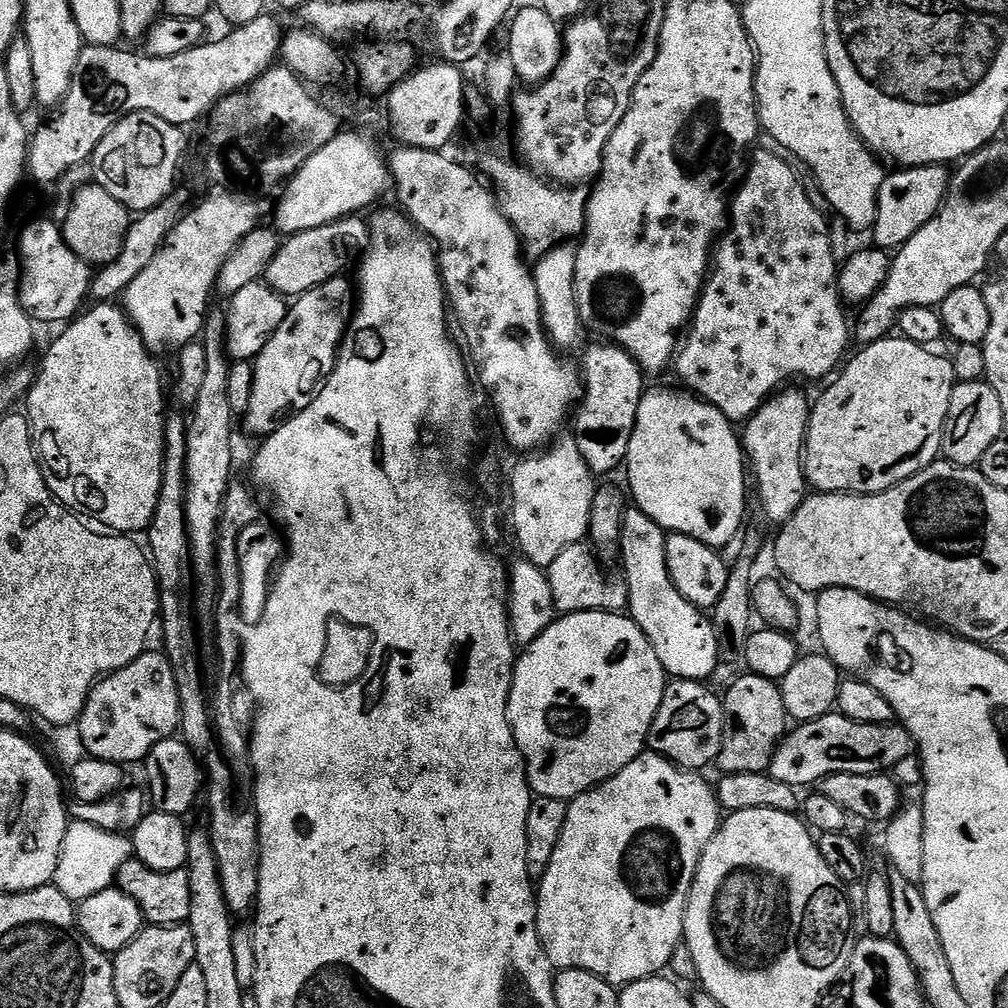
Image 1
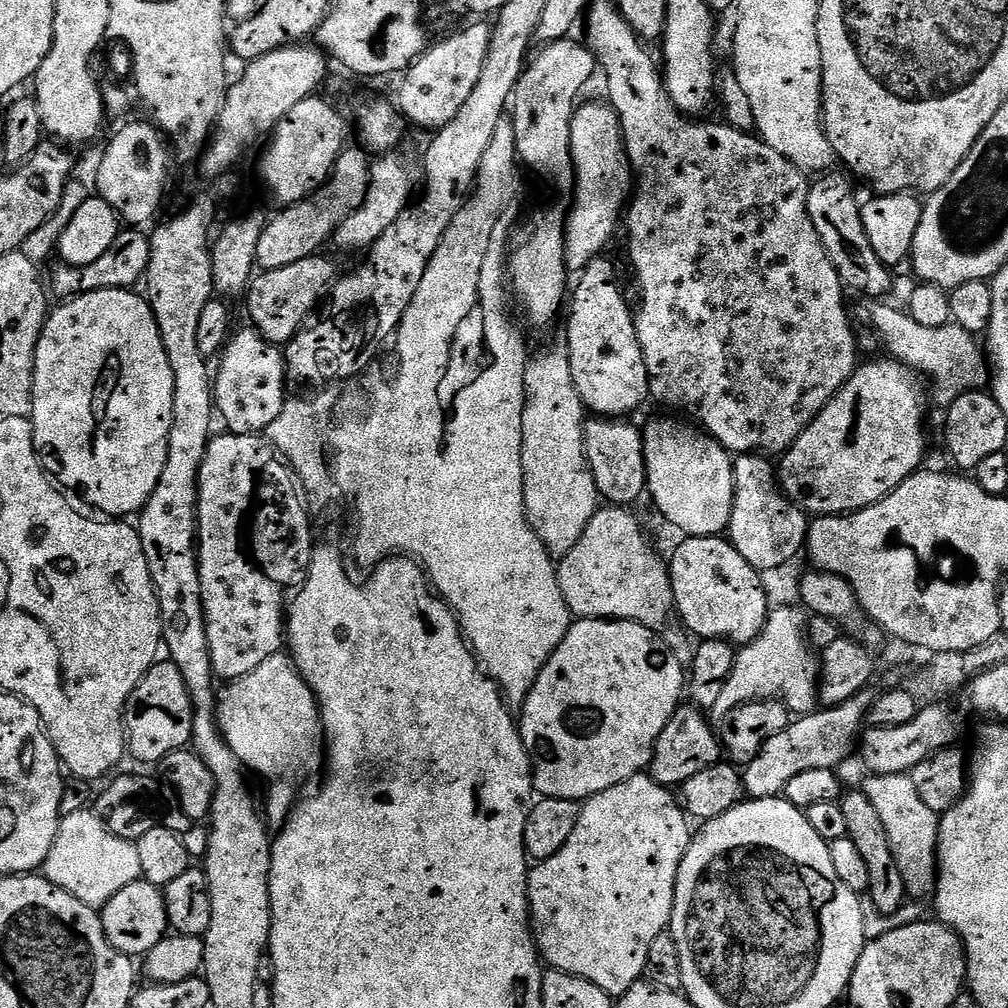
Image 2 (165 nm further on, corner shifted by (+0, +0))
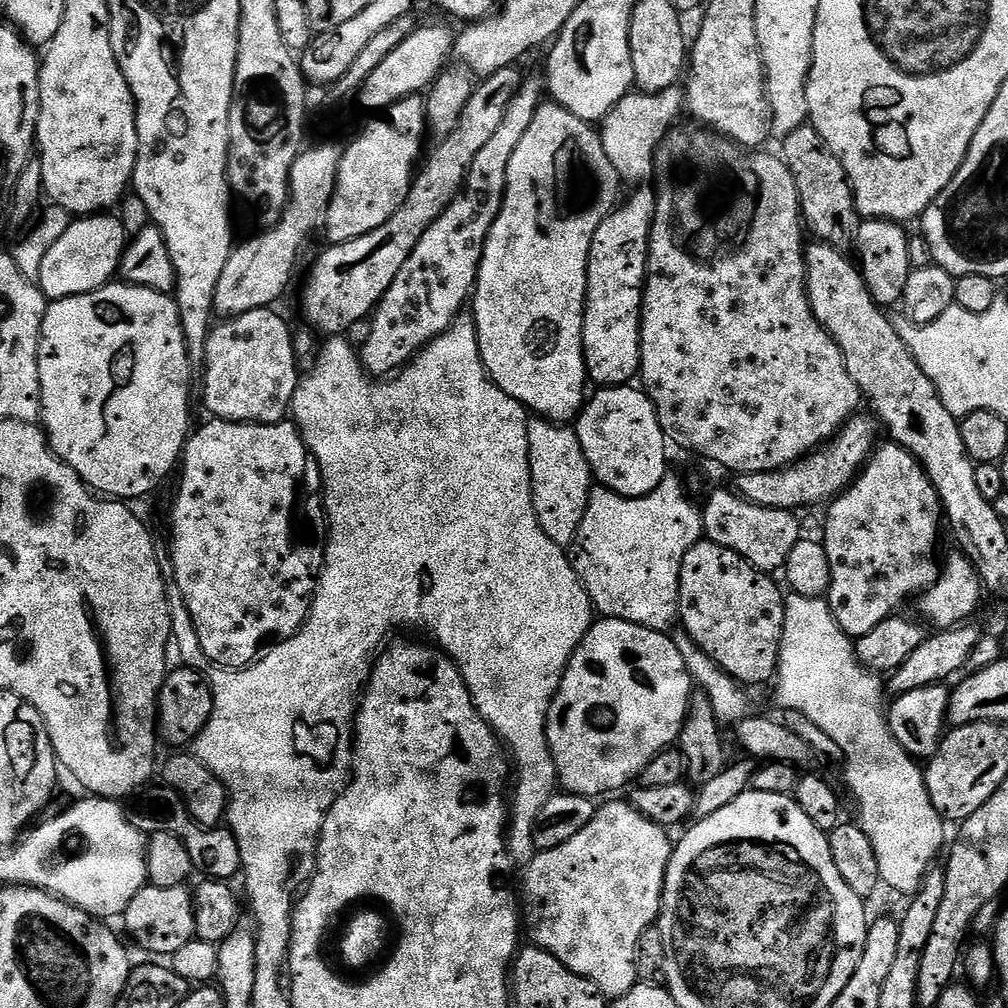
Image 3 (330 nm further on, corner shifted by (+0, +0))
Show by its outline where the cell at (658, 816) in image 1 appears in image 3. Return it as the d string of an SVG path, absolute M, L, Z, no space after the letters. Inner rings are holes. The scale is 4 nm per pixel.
M612 798L604 802L609 802L609 804L601 803L597 807L594 818L590 818L590 822L586 822L586 826L582 826L582 830L578 830L578 834L574 834L574 838L570 838L570 842L562 842L562 846L554 846L554 850L537 852L531 860L527 861L525 868L528 869L524 872L524 892L522 888L522 920L526 925L527 935L528 932L532 935L531 943L535 947L554 954L554 958L558 958L558 962L562 962L574 974L594 982L594 986L598 986L598 990L606 998L624 996L638 983L636 963L634 962L638 938L642 938L645 930L657 923L660 915L660 902L664 899L666 870L674 847L673 837L668 837L671 835L659 824L650 822L650 818L643 816L638 809L632 807L631 803L624 801L623 804L622 801L616 799L620 798Z

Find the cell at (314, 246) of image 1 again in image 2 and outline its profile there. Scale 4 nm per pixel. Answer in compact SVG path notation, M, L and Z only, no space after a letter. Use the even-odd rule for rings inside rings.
M393 150L377 155L371 161L368 193L362 206L358 206L358 210L351 212L338 226L334 237L334 244L338 247L371 249L372 243L382 238L382 234L386 234L386 230L390 230L390 226L394 226L396 219L413 203L412 187L416 184L416 176L418 180L418 168L408 164L407 158L400 154Z

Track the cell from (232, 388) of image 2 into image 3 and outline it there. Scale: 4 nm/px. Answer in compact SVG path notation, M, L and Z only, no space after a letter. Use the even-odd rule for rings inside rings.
M259 308L258 310L250 310L241 316L229 316L221 319L219 323L212 329L212 333L208 335L206 342L206 354L202 371L204 371L204 404L208 407L208 416L218 420L231 420L233 424L279 424L289 415L292 399L294 398L294 390L298 379L298 371L296 372L296 363L298 357L296 355L296 345L294 343L293 329L288 329L288 324L282 317L272 308Z

